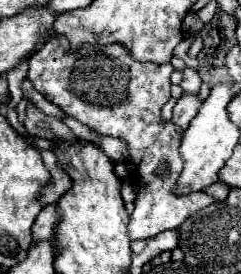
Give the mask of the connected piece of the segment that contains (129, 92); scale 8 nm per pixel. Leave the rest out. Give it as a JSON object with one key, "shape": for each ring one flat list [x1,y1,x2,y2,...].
{"shape":[[56,34,30,58,28,80,38,92,94,132,126,142,130,174,138,186,136,208,128,224,132,240,146,240,164,230,178,228,194,212,216,202,206,192,182,196,174,192,184,170,184,160,178,152,184,132,174,122,162,122,162,106,170,98,172,70,172,64,158,66,134,60,122,44,82,44,72,50,70,40]]}

